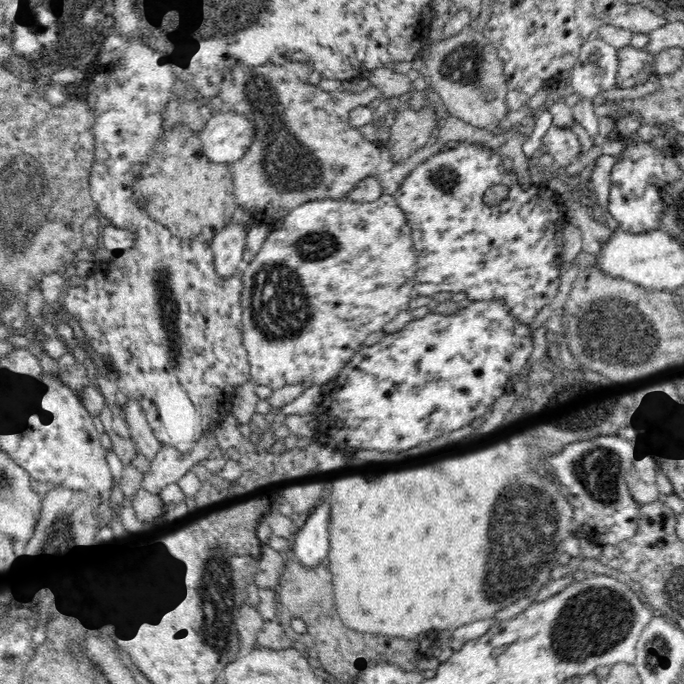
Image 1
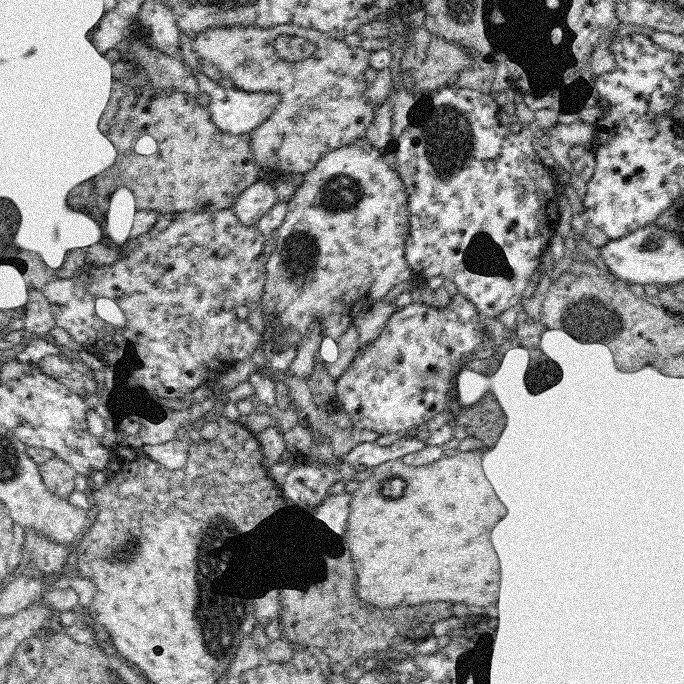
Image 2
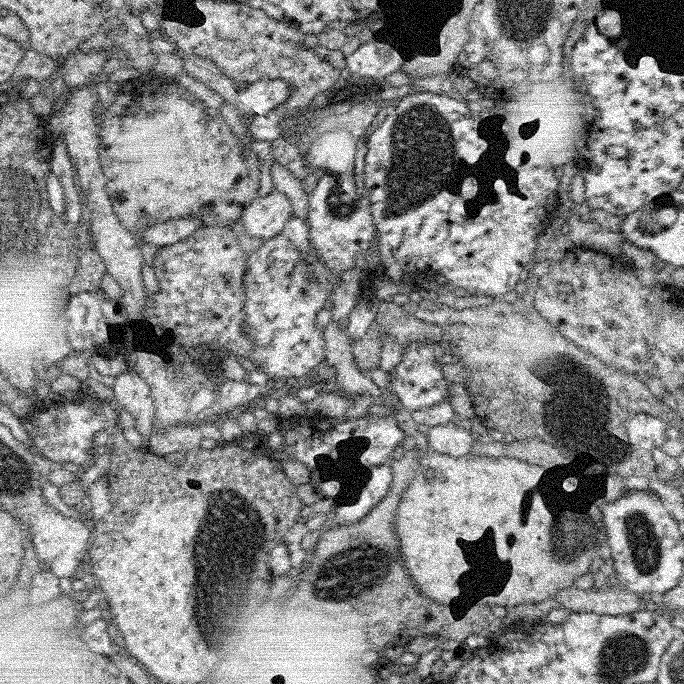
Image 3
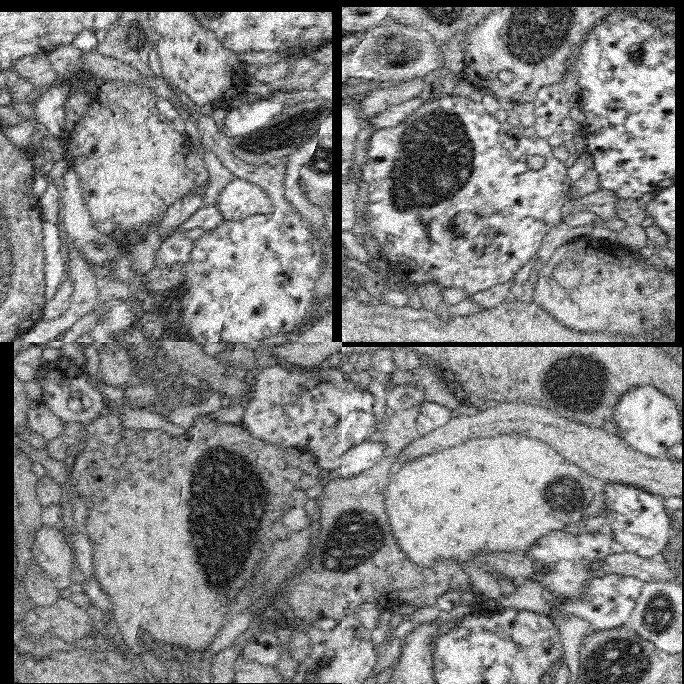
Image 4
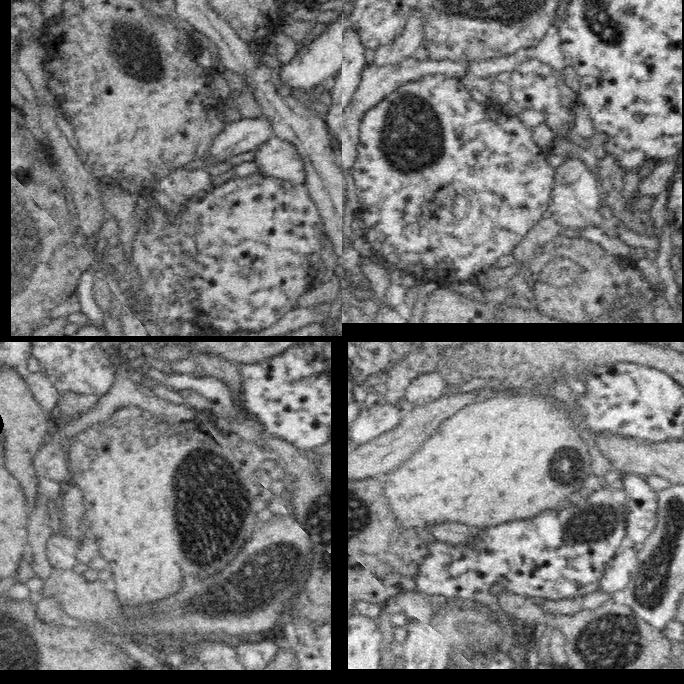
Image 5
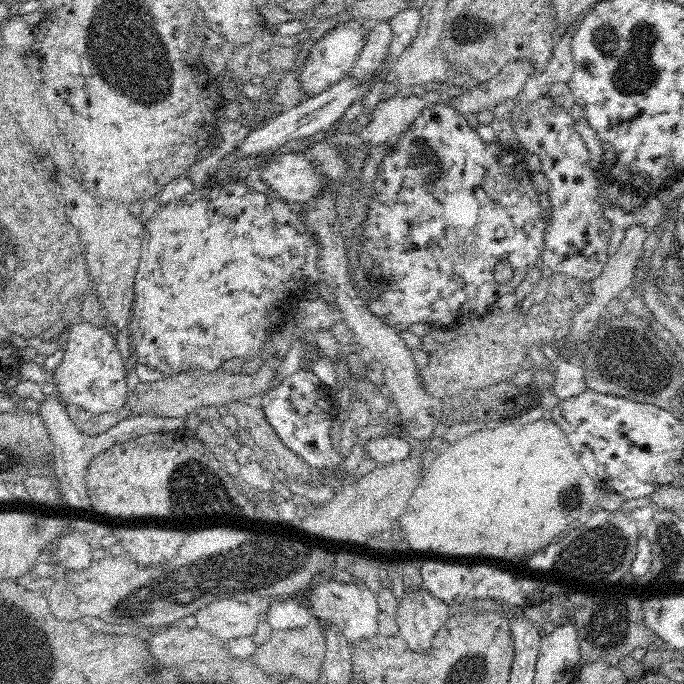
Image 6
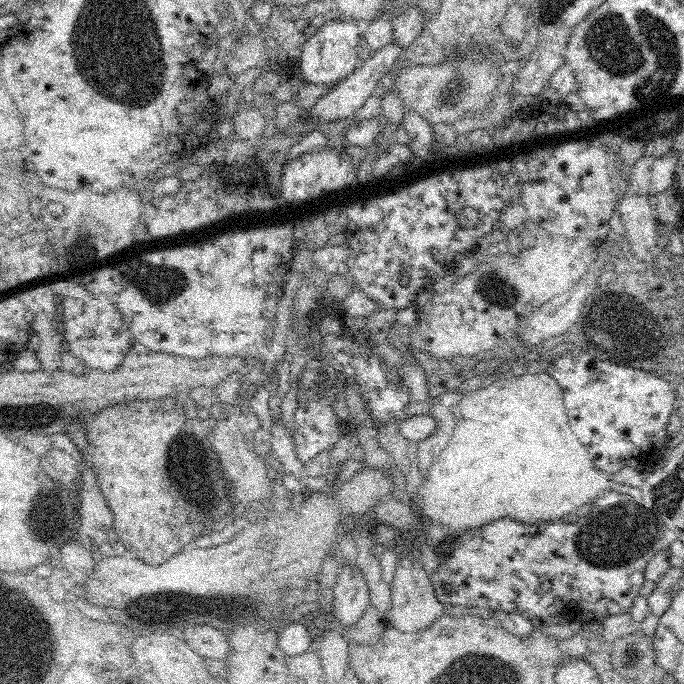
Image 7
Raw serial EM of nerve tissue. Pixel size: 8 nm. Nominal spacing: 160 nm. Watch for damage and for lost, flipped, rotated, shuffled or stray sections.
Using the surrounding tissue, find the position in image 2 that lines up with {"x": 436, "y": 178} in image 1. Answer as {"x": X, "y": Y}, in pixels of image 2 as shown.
{"x": 441, "y": 139}

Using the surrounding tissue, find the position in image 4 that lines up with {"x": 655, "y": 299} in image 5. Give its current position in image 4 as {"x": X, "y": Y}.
{"x": 655, "y": 296}

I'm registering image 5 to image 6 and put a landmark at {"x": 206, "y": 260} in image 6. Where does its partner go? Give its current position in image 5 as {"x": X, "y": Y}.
{"x": 216, "y": 236}

